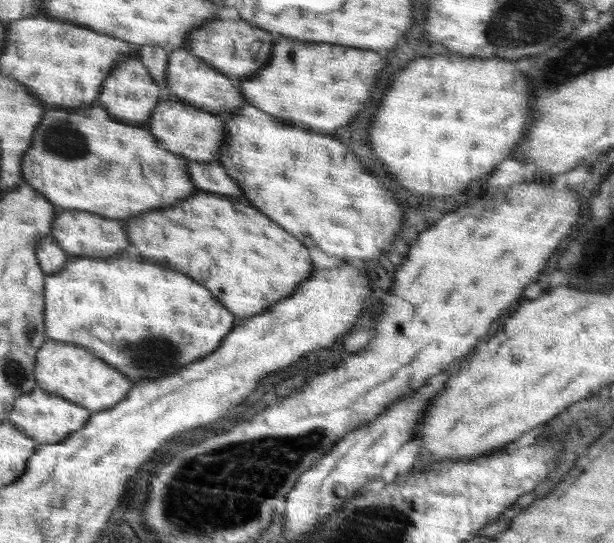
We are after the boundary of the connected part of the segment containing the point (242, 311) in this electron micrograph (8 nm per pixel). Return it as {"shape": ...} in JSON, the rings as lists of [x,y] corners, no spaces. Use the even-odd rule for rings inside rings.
{"shape":[[[196,193],[194,197],[180,201],[180,205],[162,209],[162,213],[142,213],[138,221],[124,225],[128,231],[128,240],[142,253],[142,257],[146,257],[154,265],[176,269],[192,277],[194,281],[200,281],[210,289],[210,293],[216,293],[216,299],[241,322],[271,308],[276,301],[282,299],[282,291],[284,297],[288,297],[294,291],[296,283],[310,275],[312,259],[308,255],[308,249],[304,245],[300,247],[300,241],[296,241],[296,237],[292,237],[270,217],[248,205],[248,201],[238,197],[241,196],[222,197],[212,193]]]}

